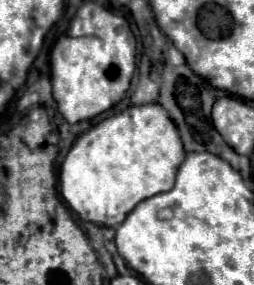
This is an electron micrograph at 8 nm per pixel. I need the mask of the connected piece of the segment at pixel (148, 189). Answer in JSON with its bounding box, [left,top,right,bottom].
[60,104,186,228]

